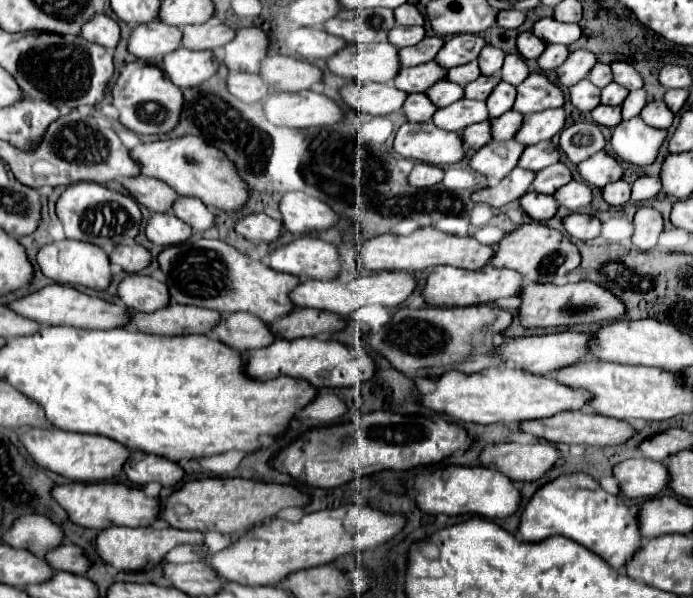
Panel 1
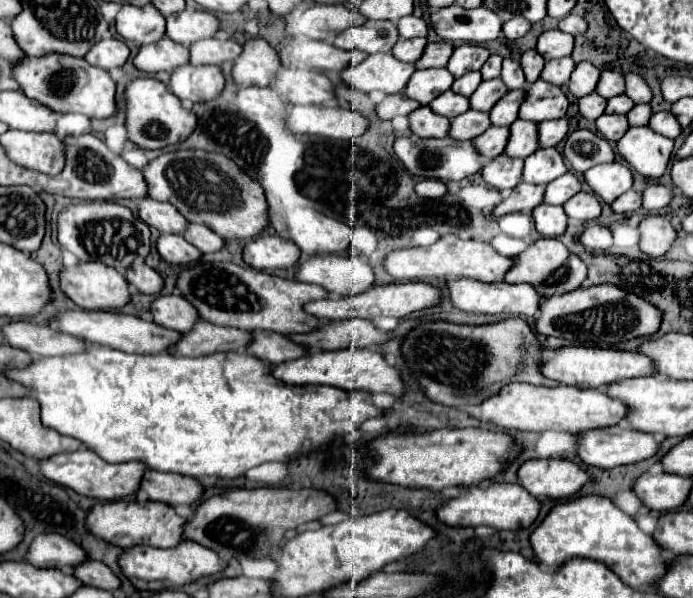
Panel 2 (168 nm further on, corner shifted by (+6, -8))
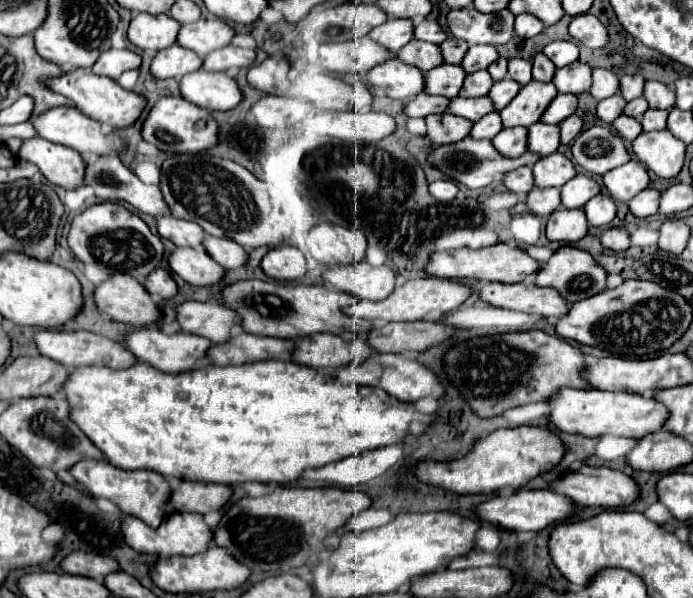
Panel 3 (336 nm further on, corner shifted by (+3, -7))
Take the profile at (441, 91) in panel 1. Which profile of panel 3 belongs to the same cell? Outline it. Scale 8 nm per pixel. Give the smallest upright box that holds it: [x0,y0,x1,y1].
[449,97,495,121]

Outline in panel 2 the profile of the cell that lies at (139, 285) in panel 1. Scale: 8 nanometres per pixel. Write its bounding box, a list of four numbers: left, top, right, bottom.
[150,294,198,332]

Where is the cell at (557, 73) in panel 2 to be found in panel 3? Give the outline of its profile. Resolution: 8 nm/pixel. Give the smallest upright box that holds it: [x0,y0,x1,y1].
[553,63,591,93]

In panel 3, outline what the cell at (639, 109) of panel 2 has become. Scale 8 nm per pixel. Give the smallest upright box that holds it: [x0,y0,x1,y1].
[641,109,667,131]

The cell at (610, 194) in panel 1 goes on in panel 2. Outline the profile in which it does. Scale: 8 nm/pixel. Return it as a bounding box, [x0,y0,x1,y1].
[610,190,640,214]

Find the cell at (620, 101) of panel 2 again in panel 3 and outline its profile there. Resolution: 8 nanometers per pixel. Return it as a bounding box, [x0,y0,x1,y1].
[625,97,649,119]

